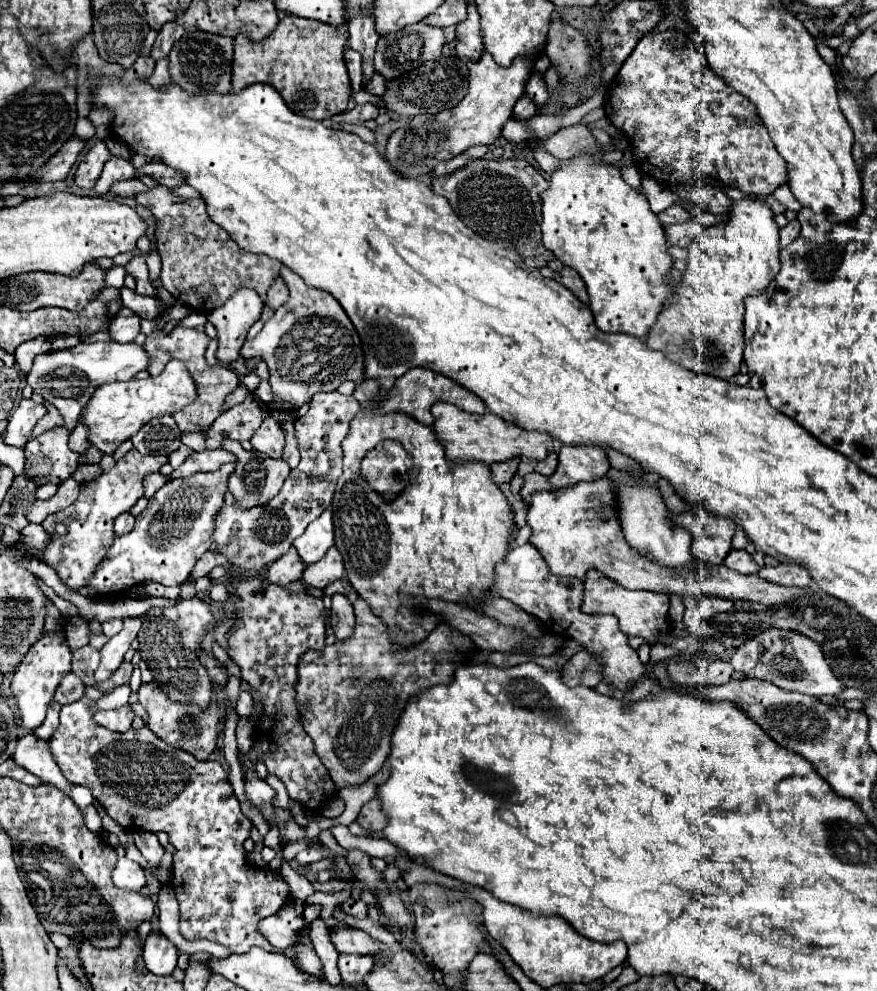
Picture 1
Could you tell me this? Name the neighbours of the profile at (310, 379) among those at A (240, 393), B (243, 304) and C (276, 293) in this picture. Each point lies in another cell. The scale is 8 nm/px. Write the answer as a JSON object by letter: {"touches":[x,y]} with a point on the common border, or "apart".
{"A":"apart","B":{"touches":[242,346]},"C":{"touches":[287,288]}}

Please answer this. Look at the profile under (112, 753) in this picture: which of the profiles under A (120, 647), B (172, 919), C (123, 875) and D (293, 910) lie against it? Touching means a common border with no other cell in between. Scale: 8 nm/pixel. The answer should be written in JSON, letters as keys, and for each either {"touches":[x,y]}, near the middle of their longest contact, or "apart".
{"A":"apart","B":{"touches":[178,911]},"C":"apart","D":{"touches":[268,916]}}

